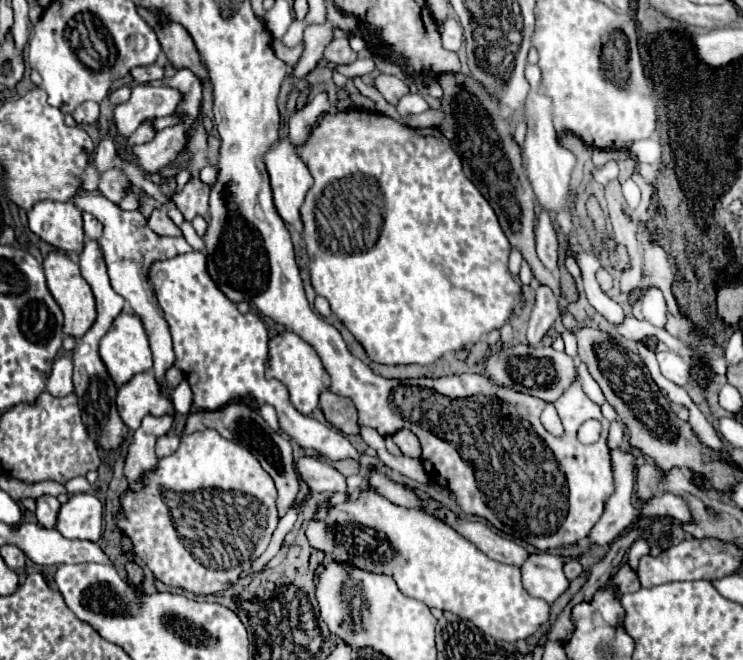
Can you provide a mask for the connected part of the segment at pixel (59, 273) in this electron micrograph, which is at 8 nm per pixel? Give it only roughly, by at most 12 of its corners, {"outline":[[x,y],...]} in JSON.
{"outline":[[44,258],[50,294],[78,340],[96,320],[96,304],[78,262]]}

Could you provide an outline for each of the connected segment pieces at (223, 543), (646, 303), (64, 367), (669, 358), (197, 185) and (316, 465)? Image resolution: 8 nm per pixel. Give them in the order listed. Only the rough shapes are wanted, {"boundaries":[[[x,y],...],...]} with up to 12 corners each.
{"boundaries":[[[212,428],[124,490],[154,578],[222,594],[278,526],[276,486]],[[660,290],[642,296],[642,314],[654,326],[666,322],[666,302]],[[56,358],[46,390],[52,396],[74,392],[72,360]],[[668,350],[656,352],[660,372],[678,386],[690,382],[690,364]],[[190,178],[172,200],[192,222],[208,218],[210,186]],[[304,456],[296,470],[314,492],[344,492],[346,480],[332,466]]]}

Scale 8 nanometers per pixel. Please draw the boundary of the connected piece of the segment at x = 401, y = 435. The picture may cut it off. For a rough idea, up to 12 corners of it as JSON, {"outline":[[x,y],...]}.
{"outline":[[408,428],[398,430],[392,440],[404,456],[420,458],[422,446]]}

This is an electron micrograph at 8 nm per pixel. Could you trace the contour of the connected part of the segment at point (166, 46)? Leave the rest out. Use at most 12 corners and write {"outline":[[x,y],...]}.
{"outline":[[143,7],[138,14],[154,28],[162,52],[176,68],[208,80],[194,40],[180,24],[164,26]]}

